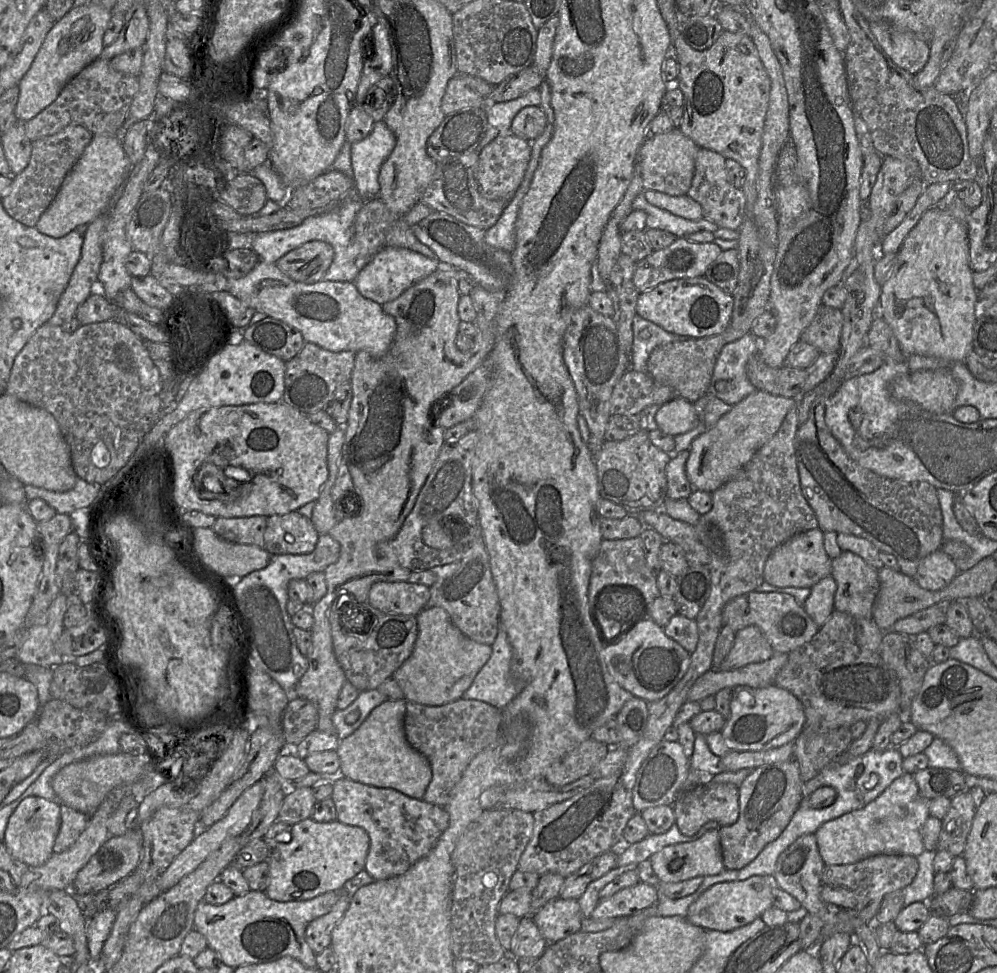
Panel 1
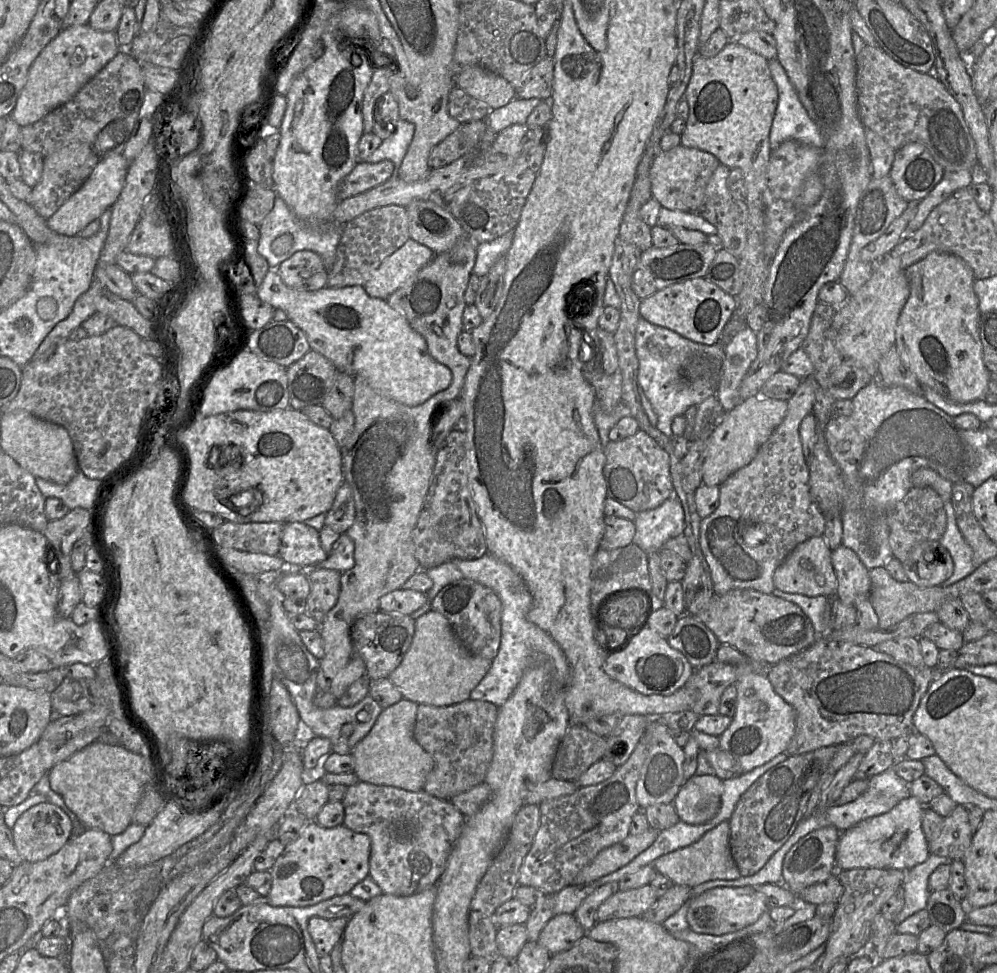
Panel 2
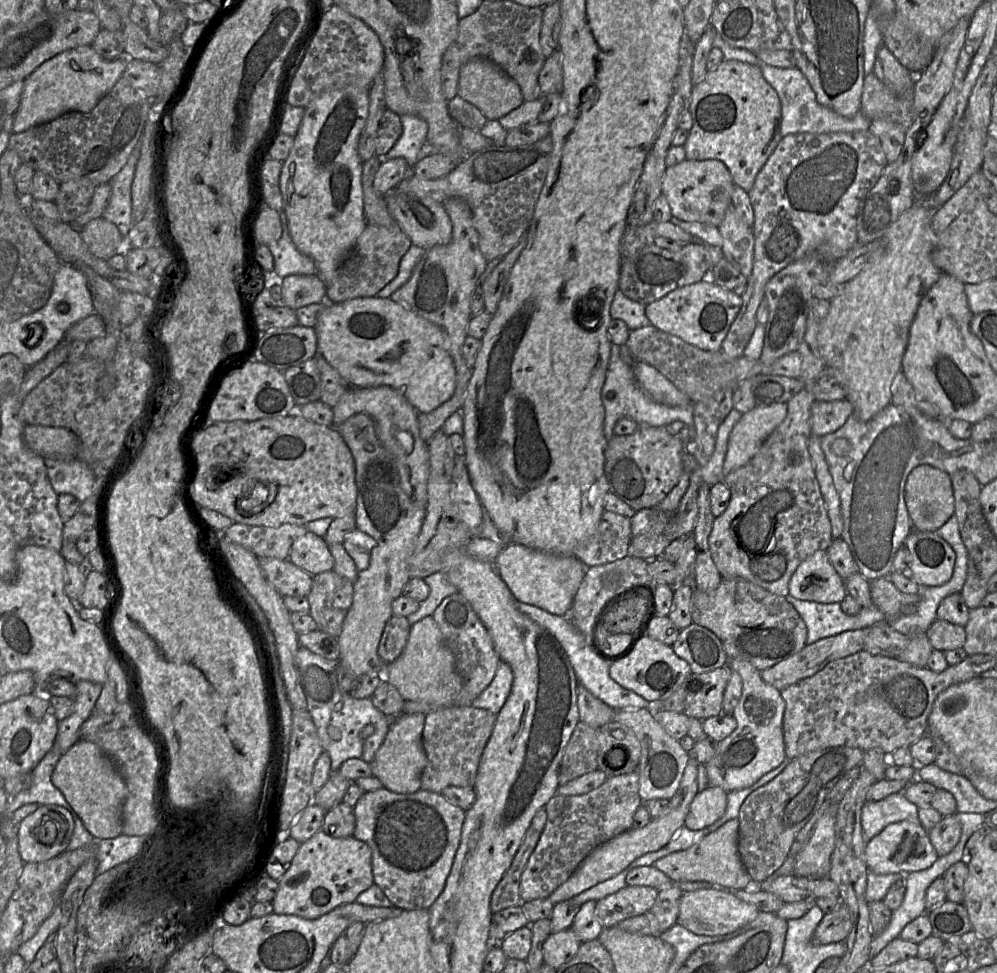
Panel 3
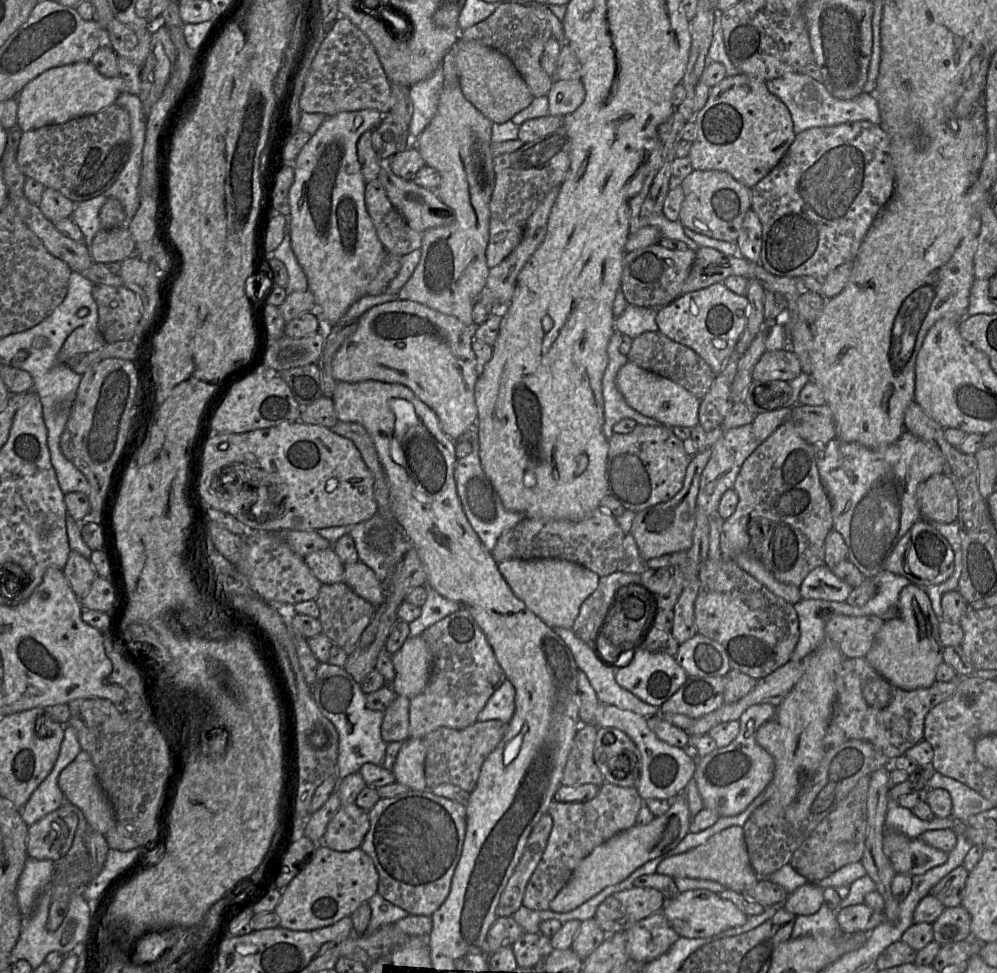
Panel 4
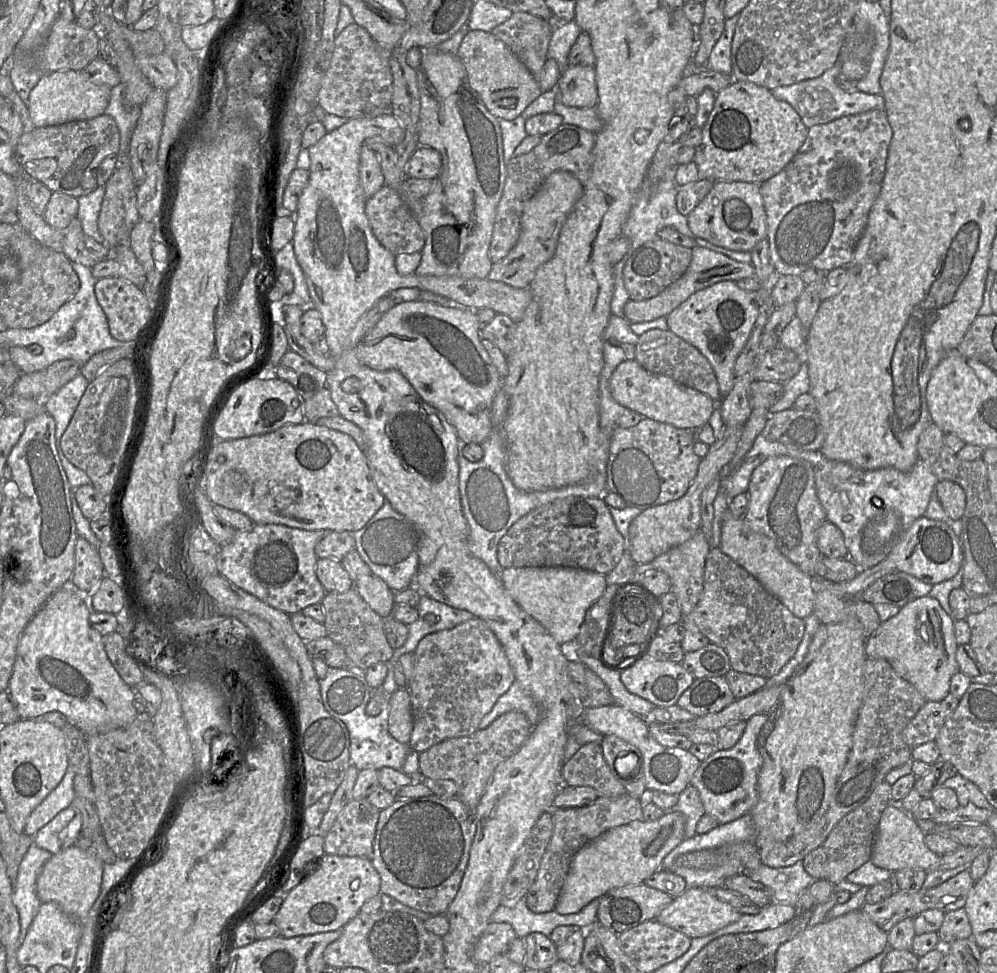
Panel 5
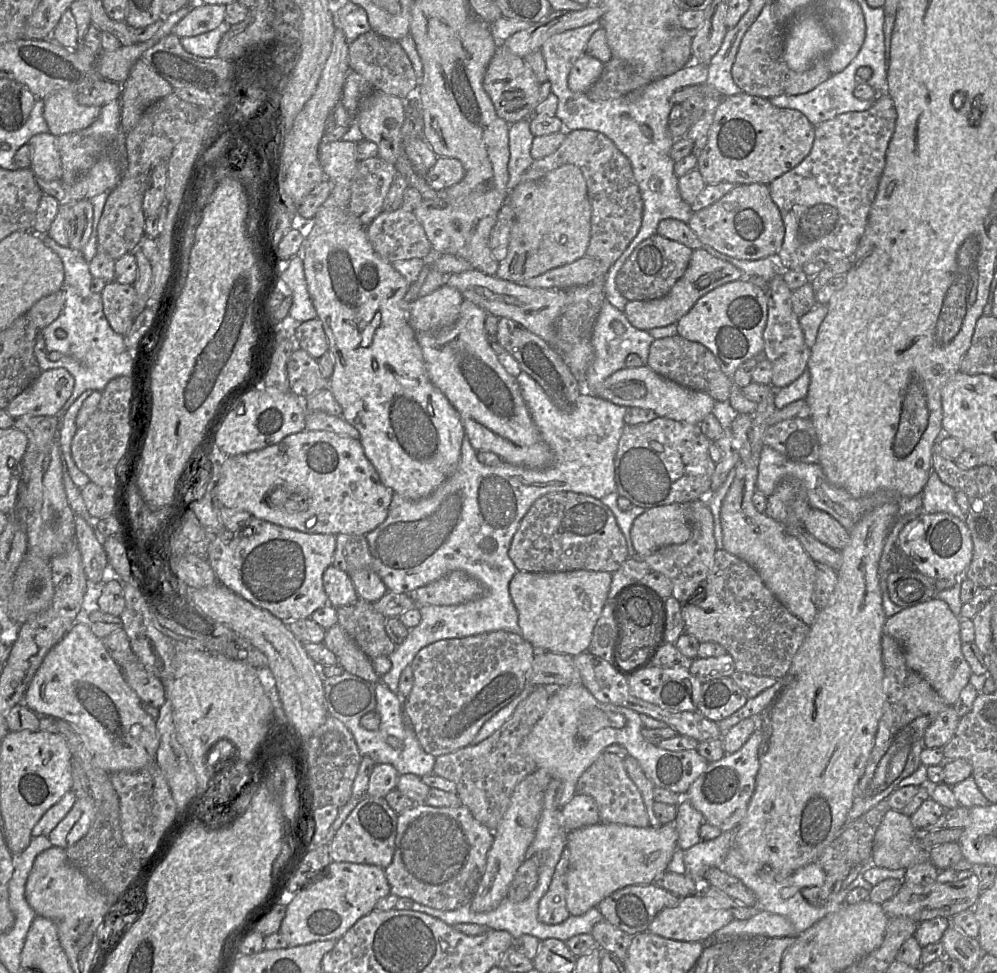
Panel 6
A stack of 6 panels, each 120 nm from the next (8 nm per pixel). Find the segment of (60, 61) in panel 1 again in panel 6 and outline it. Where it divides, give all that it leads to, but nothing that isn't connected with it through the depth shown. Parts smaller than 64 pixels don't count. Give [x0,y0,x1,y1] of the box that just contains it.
[43,90,102,137]

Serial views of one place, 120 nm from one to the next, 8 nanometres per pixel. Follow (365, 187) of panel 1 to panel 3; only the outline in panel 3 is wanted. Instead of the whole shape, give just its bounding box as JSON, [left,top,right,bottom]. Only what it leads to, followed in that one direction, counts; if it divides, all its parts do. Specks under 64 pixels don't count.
[378,115,428,169]

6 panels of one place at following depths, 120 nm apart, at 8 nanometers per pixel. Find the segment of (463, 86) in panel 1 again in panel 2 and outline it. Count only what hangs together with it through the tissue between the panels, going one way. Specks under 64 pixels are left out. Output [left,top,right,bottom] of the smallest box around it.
[448,85,490,124]

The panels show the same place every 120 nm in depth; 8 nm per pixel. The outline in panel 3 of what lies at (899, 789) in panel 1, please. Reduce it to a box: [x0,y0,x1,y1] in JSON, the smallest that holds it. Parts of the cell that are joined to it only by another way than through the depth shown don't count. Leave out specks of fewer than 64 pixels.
[865,820,939,874]

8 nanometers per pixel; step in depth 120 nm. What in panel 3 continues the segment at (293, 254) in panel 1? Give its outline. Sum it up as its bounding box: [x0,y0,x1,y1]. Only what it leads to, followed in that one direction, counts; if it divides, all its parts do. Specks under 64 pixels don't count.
[282,275,326,310]

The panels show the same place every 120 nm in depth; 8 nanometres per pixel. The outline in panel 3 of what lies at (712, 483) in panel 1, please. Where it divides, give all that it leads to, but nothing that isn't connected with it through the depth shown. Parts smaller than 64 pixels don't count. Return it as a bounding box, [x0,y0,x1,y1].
[723,403,787,476]

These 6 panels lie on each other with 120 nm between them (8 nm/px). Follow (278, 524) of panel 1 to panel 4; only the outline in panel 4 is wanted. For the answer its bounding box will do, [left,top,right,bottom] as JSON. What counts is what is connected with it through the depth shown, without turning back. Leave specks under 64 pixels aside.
[303,548,344,585]

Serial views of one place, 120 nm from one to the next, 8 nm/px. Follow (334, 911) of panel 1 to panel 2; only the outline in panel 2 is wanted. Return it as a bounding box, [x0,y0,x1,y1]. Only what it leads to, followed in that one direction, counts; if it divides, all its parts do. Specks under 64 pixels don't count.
[308,917,348,957]

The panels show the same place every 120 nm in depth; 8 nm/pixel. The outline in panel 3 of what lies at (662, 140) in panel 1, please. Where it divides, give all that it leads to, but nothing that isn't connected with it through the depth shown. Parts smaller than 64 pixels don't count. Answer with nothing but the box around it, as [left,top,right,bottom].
[662,159,734,227]

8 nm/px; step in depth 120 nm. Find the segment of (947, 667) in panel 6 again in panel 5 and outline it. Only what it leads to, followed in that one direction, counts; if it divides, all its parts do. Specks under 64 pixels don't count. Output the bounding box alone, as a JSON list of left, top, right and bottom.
[865,595,959,701]

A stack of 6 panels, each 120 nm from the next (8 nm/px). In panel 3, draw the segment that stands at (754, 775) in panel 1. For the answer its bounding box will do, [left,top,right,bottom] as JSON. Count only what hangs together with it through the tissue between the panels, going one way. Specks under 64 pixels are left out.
[738,746,864,883]

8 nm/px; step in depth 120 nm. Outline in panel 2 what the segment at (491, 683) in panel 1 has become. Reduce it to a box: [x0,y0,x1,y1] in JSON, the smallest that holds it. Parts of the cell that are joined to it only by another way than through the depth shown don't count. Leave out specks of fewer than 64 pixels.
[451,552,571,707]

